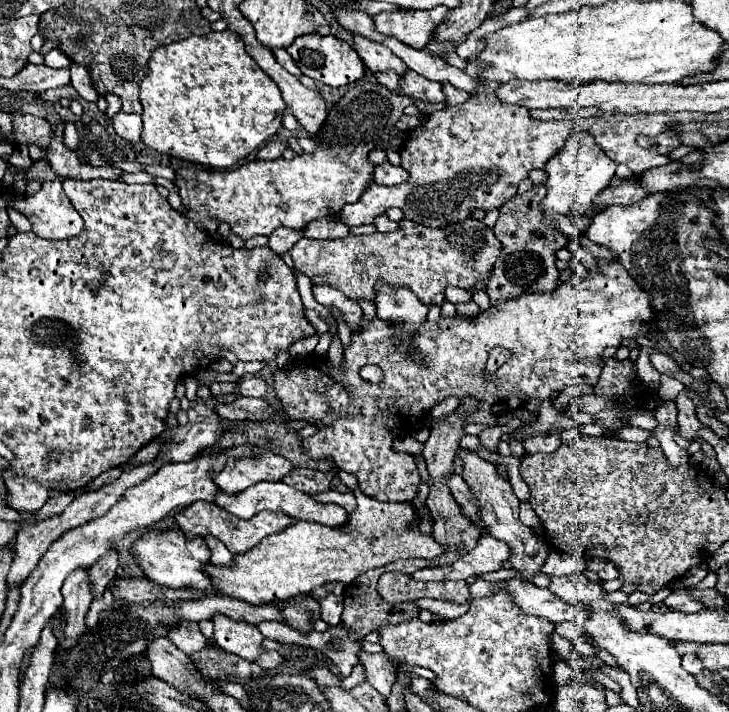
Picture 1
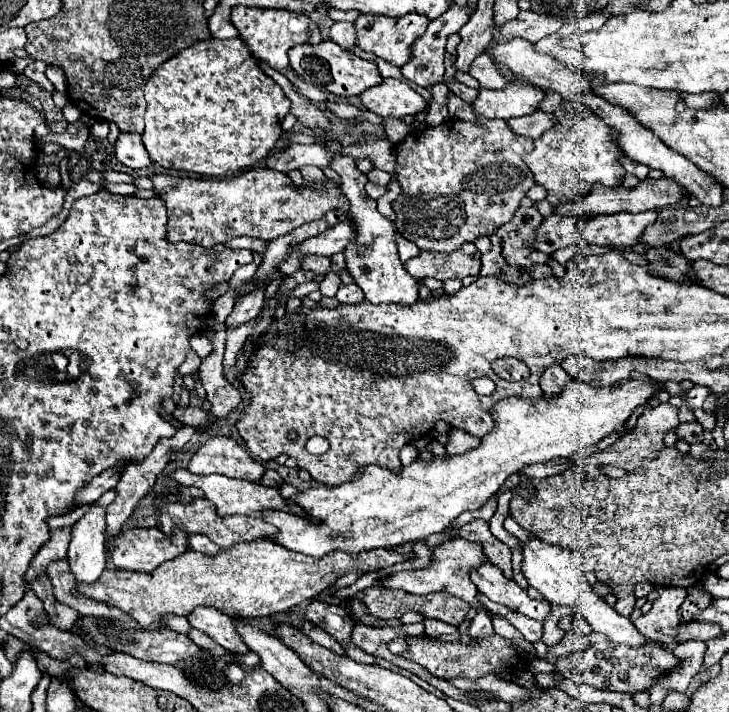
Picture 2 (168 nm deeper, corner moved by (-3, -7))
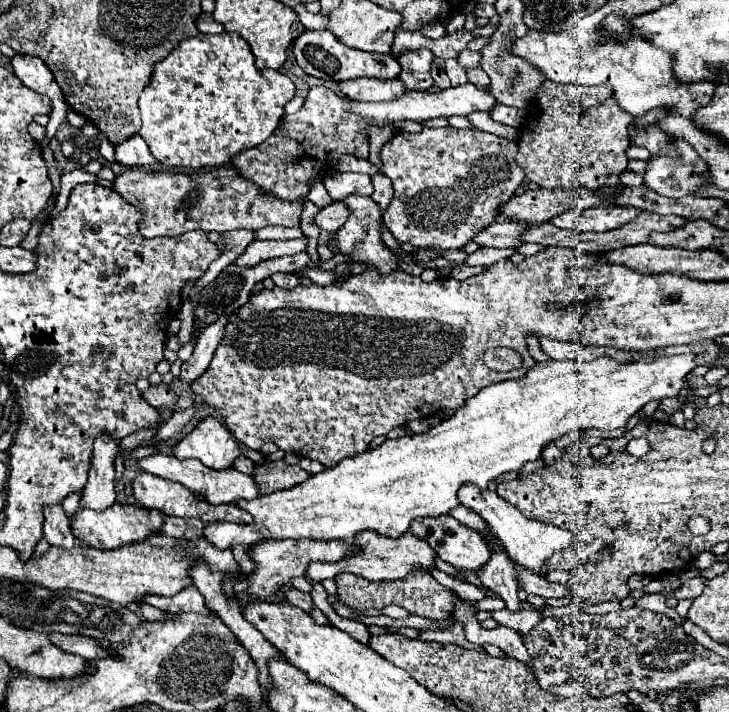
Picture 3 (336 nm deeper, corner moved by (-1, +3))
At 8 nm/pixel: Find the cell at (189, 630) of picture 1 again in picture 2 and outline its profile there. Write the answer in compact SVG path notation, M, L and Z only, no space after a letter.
M271 539L259 543L239 543L219 555L207 557L195 551L187 551L171 563L163 563L151 575L135 575L135 571L103 571L99 581L85 585L77 583L79 591L95 601L109 603L127 611L143 629L159 631L165 629L161 619L169 615L191 615L197 607L215 607L229 615L239 615L245 619L265 617L273 613L289 611L299 603L313 599L327 587L331 587L337 577L357 571L381 571L399 561L415 559L401 555L393 549L375 549L361 555L343 555L343 551L331 551L321 559L291 551Z

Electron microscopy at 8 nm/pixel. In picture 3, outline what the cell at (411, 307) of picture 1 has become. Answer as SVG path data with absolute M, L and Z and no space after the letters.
M347 197L345 203L349 203L351 215L335 235L335 239L339 243L339 251L343 255L349 255L351 261L365 261L367 267L375 267L381 273L391 273L393 267L397 267L397 257L385 247L385 243L381 239L379 229L381 229L383 215L381 215L377 203L373 203L373 199L369 199L369 197Z

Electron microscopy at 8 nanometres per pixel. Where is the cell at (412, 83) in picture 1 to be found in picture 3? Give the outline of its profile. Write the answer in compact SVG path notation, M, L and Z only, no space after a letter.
M349 79L339 81L339 91L353 101L389 101L391 97L401 97L405 85L399 79L393 81L373 81L373 79Z

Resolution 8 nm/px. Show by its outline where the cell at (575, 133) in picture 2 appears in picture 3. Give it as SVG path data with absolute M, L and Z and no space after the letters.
M543 81L541 87L537 89L537 97L533 101L533 105L529 107L529 119L527 119L527 125L521 129L521 135L517 139L517 145L519 145L519 151L517 151L517 165L523 169L525 177L533 183L537 183L539 187L543 189L579 189L579 187L587 187L587 189L599 189L599 187L613 187L613 185L619 185L619 175L627 169L627 147L631 145L629 143L629 131L627 127L631 125L633 117L629 113L625 113L617 101L613 99L613 89L609 85L599 85L599 87L587 87L587 85L577 85L577 83L553 83L553 81Z

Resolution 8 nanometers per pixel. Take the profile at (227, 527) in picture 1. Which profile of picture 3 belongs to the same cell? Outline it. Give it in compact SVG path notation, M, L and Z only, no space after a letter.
M151 473L137 475L133 481L133 497L147 509L159 509L163 515L175 515L175 517L199 517L203 523L213 523L213 521L229 521L229 523L251 523L253 517L245 513L243 509L235 505L209 505L205 499L195 497L195 493L189 493L189 489L165 481L161 477L153 477Z

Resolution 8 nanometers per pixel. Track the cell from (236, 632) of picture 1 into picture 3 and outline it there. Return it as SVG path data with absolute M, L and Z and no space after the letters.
M185 587L185 589L181 589L177 595L173 595L173 597L163 597L163 595L151 595L151 597L145 597L145 603L151 603L153 607L157 607L157 609L161 609L161 611L171 611L171 613L179 613L179 611L193 611L193 613L201 613L201 615L209 615L209 617L213 617L211 613L209 613L209 609L207 609L207 605L205 605L205 599L201 597L201 593L197 593L197 589L193 589L193 587Z

